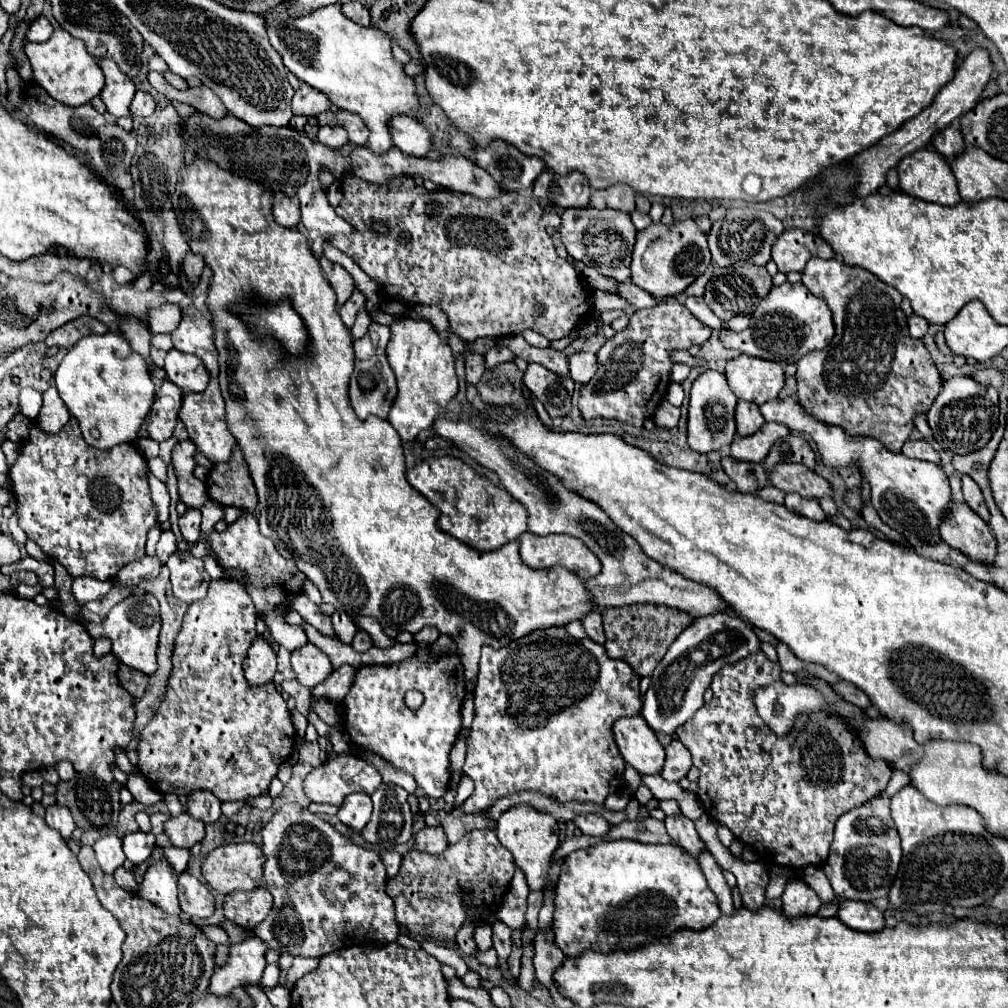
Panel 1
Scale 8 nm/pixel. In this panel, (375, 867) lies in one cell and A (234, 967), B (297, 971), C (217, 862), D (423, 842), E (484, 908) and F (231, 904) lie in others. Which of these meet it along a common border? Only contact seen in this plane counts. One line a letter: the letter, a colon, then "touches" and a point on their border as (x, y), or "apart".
A: touches (262, 940)
B: touches (306, 957)
C: touches (264, 863)
D: apart
E: touches (392, 902)
F: touches (270, 909)

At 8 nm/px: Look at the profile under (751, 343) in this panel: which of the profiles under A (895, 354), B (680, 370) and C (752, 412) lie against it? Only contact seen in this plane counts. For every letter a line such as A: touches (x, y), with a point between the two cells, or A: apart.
A: touches (831, 317)
B: apart
C: apart

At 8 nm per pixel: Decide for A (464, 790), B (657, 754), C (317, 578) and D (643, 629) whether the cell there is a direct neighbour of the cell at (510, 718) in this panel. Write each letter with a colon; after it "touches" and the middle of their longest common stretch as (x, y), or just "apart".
A: touches (472, 791)
B: touches (613, 734)
C: touches (507, 644)
D: touches (620, 660)

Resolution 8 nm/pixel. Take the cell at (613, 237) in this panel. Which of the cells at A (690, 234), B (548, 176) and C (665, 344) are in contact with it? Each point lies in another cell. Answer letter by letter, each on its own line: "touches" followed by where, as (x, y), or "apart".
A: touches (631, 254)
B: touches (576, 208)
C: apart

